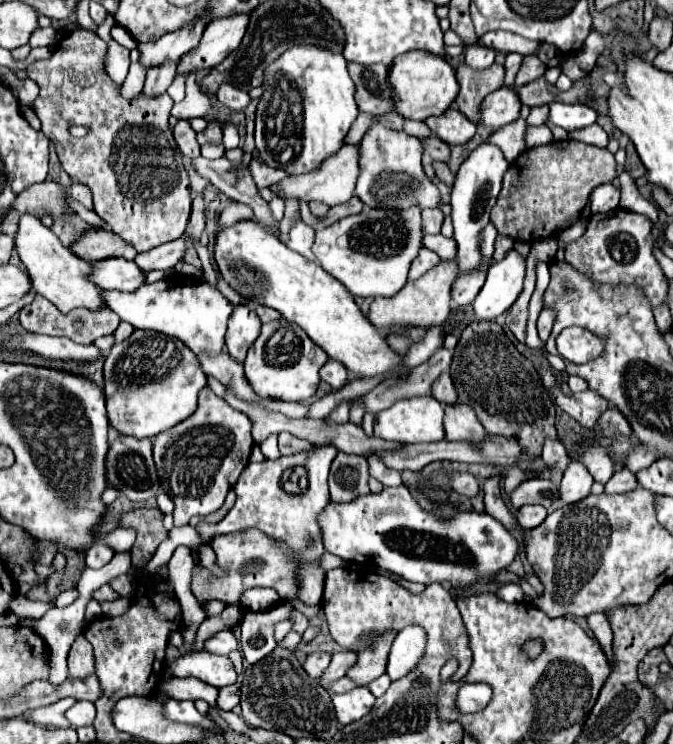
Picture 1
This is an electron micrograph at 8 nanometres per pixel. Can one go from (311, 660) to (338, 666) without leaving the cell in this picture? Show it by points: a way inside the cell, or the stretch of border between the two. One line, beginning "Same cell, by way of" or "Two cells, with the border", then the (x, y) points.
Two cells, with the border (319, 679), (322, 676), (322, 673), (326, 670), (326, 667), (328, 667), (328, 665), (330, 664), (331, 655)

